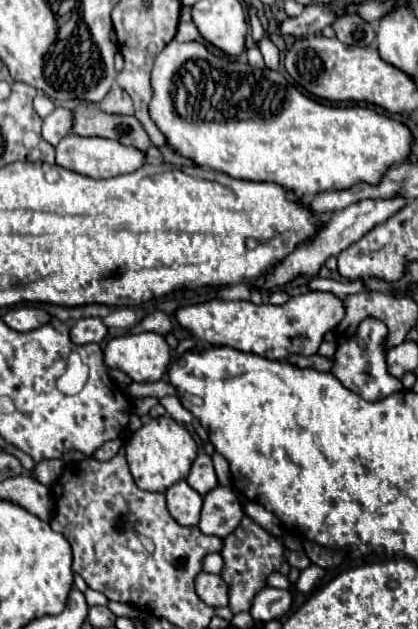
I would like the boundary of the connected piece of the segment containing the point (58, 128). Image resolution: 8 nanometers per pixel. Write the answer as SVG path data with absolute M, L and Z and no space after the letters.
M56 107L42 125L42 137L52 143L58 145L60 139L64 139L66 135L72 133L72 111L64 109L64 107Z

